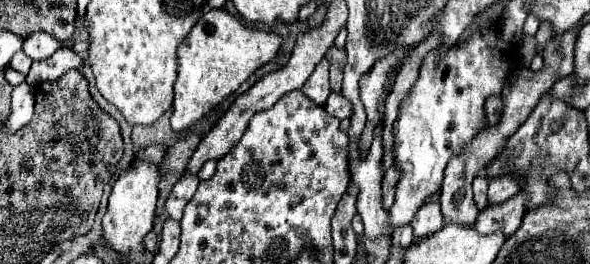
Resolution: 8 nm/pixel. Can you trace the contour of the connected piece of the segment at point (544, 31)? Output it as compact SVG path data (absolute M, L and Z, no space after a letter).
M543 21L541 23L541 27L539 27L539 31L537 31L537 35L535 35L535 39L537 39L537 51L541 53L541 49L543 49L543 45L545 45L545 41L551 37L551 27L549 27L549 21Z

